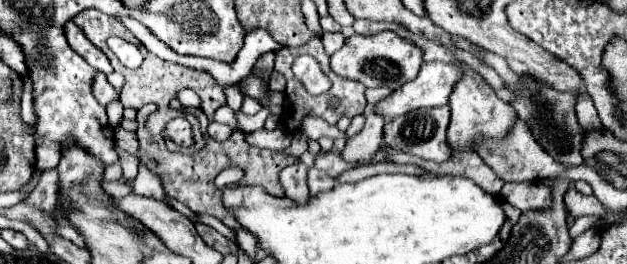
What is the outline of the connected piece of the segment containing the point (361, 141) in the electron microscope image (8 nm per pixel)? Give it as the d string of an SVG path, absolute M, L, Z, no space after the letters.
M386 87L366 89L366 101L368 101L364 109L366 123L358 135L346 141L346 147L340 153L344 161L352 165L356 163L360 165L360 163L370 163L370 159L374 159L374 155L378 153L378 145L382 141L382 125L384 125L384 117L376 113L376 103L386 99L390 93L392 89L386 89Z

